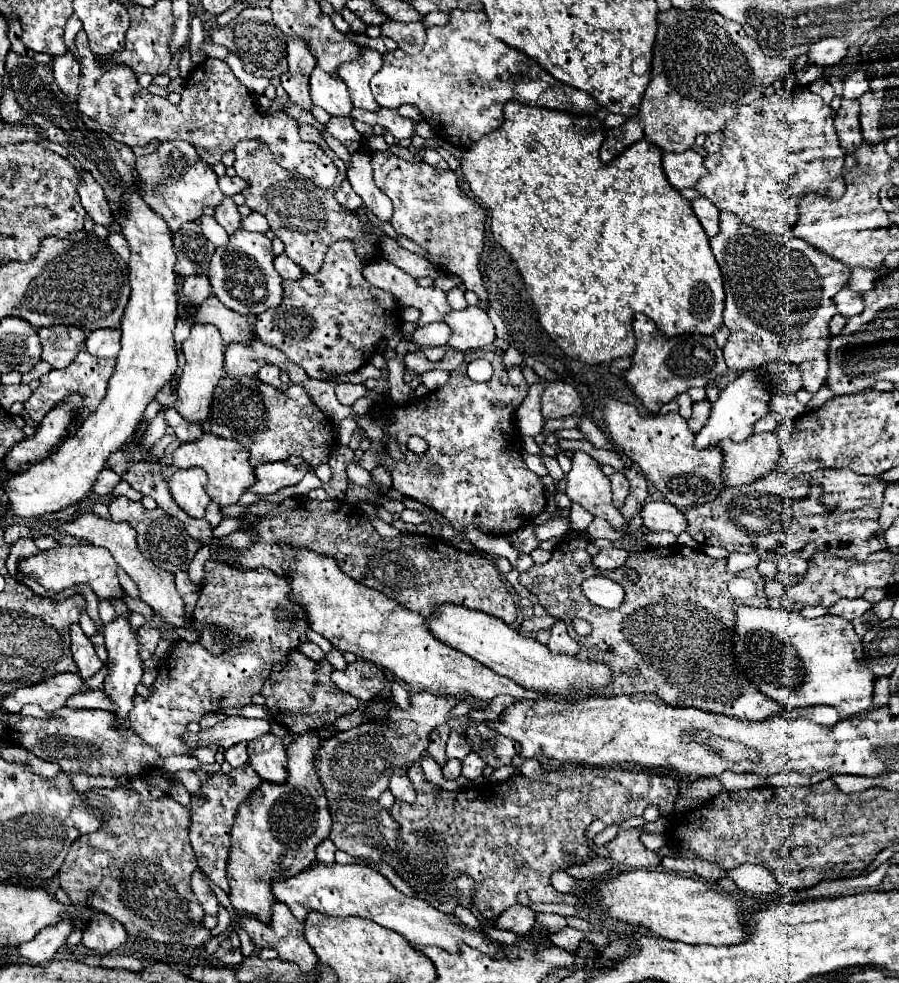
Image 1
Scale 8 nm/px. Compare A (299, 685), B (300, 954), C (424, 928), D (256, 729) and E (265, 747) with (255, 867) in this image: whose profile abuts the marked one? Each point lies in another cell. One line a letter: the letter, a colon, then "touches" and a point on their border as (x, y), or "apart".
A: touches (307, 730)
B: touches (258, 918)
C: touches (286, 877)
D: apart
E: touches (284, 768)

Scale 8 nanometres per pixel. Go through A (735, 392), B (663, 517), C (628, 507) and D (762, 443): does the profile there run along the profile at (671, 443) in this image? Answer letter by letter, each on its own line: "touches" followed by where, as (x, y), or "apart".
A: touches (702, 448)
B: touches (673, 505)
C: touches (642, 474)
D: touches (721, 466)

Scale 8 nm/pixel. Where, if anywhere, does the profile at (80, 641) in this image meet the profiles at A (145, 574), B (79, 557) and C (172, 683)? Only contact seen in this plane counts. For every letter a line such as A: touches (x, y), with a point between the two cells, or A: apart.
A: apart
B: apart
C: apart

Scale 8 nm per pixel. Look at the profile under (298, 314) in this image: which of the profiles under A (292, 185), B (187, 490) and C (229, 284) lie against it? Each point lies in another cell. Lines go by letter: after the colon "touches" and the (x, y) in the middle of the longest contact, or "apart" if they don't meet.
A: touches (327, 250)
B: apart
C: touches (276, 305)

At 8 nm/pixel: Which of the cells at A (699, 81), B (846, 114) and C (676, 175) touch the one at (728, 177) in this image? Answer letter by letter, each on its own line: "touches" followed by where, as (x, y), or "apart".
A: touches (737, 111)
B: touches (834, 125)
C: touches (703, 176)

